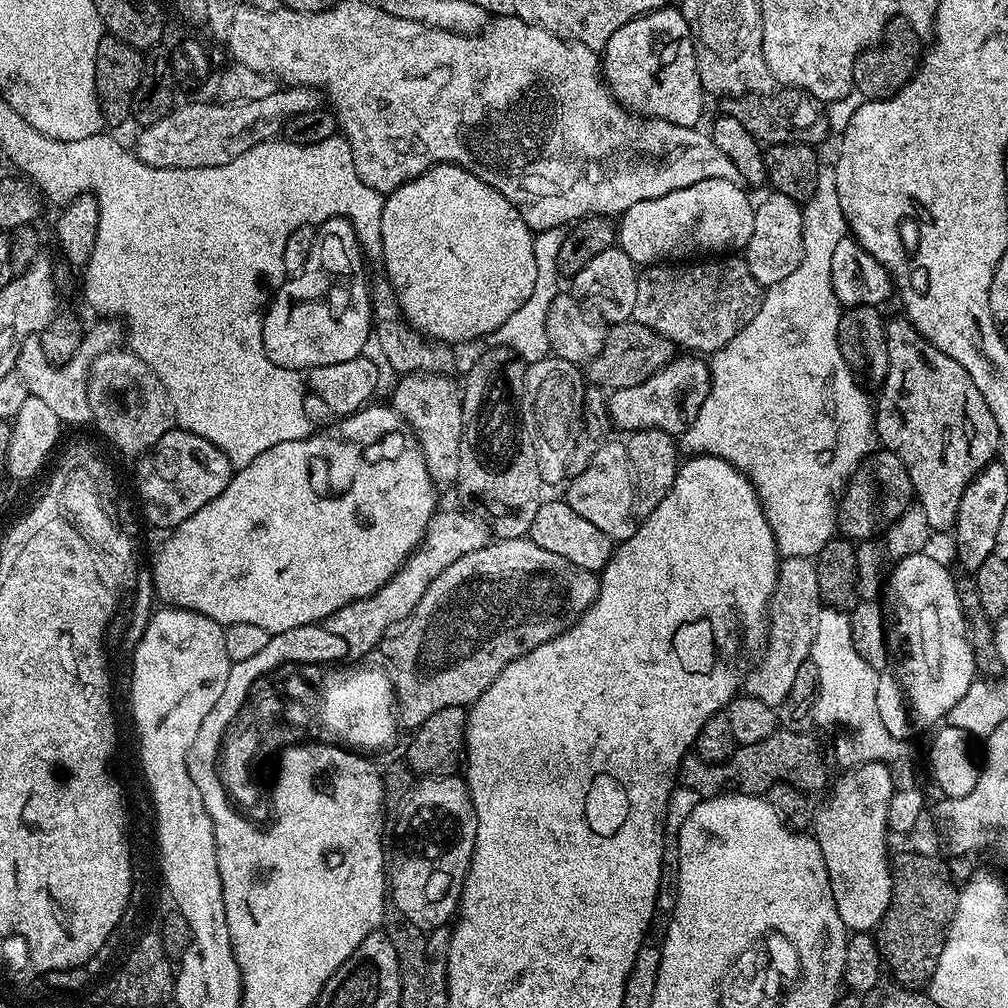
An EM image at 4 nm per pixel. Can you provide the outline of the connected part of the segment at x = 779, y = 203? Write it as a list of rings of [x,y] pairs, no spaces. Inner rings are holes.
[[[772,190],[769,193],[761,204],[755,205],[754,234],[750,234],[750,242],[742,252],[743,259],[748,261],[750,274],[761,286],[782,282],[782,278],[787,278],[798,267],[798,262],[802,262],[804,253],[801,205],[781,192]]]

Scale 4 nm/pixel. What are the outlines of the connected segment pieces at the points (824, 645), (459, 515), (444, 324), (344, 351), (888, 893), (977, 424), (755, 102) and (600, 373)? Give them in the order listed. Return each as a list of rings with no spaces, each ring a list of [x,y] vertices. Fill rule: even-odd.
[[[821,607],[816,614],[814,636],[816,663],[819,665],[820,682],[823,685],[818,707],[820,720],[848,723],[849,728],[855,731],[855,735],[851,736],[844,746],[846,759],[894,757],[901,747],[888,735],[883,722],[880,721],[876,705],[878,672],[866,662],[862,662],[862,658],[858,658],[854,642],[850,638],[847,615],[839,608]]]
[[[437,511],[416,551],[409,554],[404,565],[373,596],[342,606],[323,621],[322,627],[330,630],[330,634],[338,634],[338,638],[346,642],[349,657],[366,655],[376,643],[377,647],[385,639],[391,624],[399,625],[402,618],[412,613],[412,605],[420,601],[420,593],[430,586],[430,582],[434,582],[434,578],[438,578],[438,574],[442,574],[442,570],[446,570],[446,566],[450,566],[450,562],[458,562],[458,558],[483,548],[489,540],[490,532],[485,521],[483,524],[464,512]]]
[[[436,164],[433,168],[427,168],[420,176],[407,180],[402,186],[395,188],[393,192],[384,196],[384,209],[382,210],[382,250],[384,251],[383,271],[386,270],[387,280],[392,284],[396,292],[396,298],[400,303],[400,309],[404,311],[404,319],[416,329],[417,332],[444,346],[457,346],[456,344],[468,344],[479,336],[491,337],[534,294],[534,282],[538,278],[538,262],[534,262],[534,246],[532,245],[533,231],[526,226],[522,214],[494,186],[486,186],[482,178],[474,178],[466,170],[462,170],[457,164]]]
[[[332,216],[319,225],[320,237],[312,244],[312,253],[297,276],[289,275],[274,293],[264,314],[264,349],[280,368],[311,370],[334,362],[350,362],[363,353],[372,330],[370,284],[364,281],[366,260],[356,238],[356,227],[342,216]]]
[[[866,767],[860,770],[858,773],[853,773],[853,776],[848,776],[843,783],[840,783],[840,787],[836,788],[835,796],[832,796],[832,800],[829,801],[829,805],[825,807],[824,812],[821,812],[820,821],[822,825],[818,826],[817,832],[820,833],[821,847],[824,848],[824,855],[828,859],[829,872],[832,874],[832,884],[836,891],[836,900],[838,907],[838,918],[842,918],[844,927],[852,932],[867,932],[871,933],[880,924],[881,918],[886,914],[886,910],[890,906],[890,898],[892,897],[892,870],[890,867],[890,852],[884,849],[884,836],[889,835],[888,830],[888,807],[890,806],[890,798],[892,797],[892,791],[889,789],[888,776],[884,772],[884,768]]]
[[[907,318],[889,319],[884,326],[888,369],[886,378],[874,400],[874,432],[885,449],[893,452],[906,466],[910,474],[912,491],[926,522],[933,533],[944,532],[953,527],[958,514],[958,502],[966,494],[966,486],[988,464],[997,459],[996,451],[1002,447],[998,422],[986,406],[986,398],[978,394],[972,376],[954,362],[942,350],[930,343]]]
[[[784,88],[773,91],[763,98],[732,98],[727,101],[727,111],[761,145],[771,146],[773,144],[809,144],[820,146],[820,143],[828,136],[828,120],[819,114],[822,102],[814,98],[810,93],[804,92],[801,88]]]
[[[631,319],[621,324],[611,325],[607,329],[604,343],[587,361],[586,380],[596,388],[608,388],[617,392],[630,386],[638,386],[638,382],[646,382],[650,374],[654,374],[662,366],[666,366],[674,358],[674,345],[665,336],[642,326]],[[600,352],[600,353],[599,353]]]

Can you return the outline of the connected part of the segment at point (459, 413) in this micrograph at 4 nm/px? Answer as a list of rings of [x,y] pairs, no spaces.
[[[410,372],[399,377],[396,389],[392,392],[390,406],[399,414],[405,425],[415,436],[416,443],[426,462],[426,470],[430,474],[432,483],[437,489],[451,489],[458,478],[458,450],[462,446],[462,430],[466,415],[465,405],[462,403],[461,389],[452,382],[453,377],[438,372]]]

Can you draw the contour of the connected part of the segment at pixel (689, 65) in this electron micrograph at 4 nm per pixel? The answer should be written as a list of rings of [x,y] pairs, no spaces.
[[[679,7],[657,8],[654,12],[639,16],[637,20],[626,22],[622,30],[614,30],[602,53],[602,75],[612,97],[622,107],[641,118],[665,120],[687,128],[695,128],[701,123],[699,120],[704,112],[706,93],[698,74],[690,26],[686,26],[686,18],[680,13]]]

